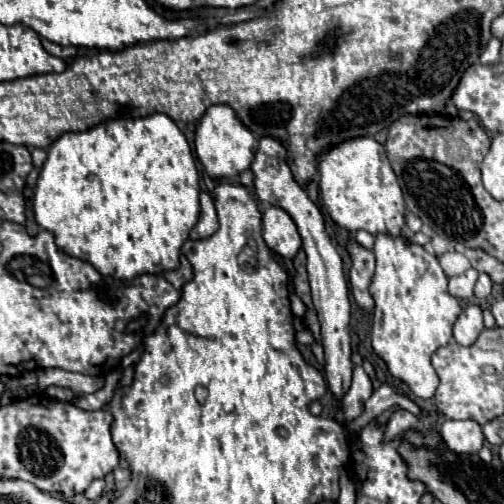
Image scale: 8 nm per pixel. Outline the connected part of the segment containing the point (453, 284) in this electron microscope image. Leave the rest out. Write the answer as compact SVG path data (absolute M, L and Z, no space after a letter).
M471 268L461 276L449 278L449 294L453 294L455 298L461 298L461 300L471 300L475 282L477 282L477 270Z

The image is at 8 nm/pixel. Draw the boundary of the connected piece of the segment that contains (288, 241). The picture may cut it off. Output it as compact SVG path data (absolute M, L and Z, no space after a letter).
M277 206L263 210L263 238L283 258L293 258L301 250L301 236L293 218Z

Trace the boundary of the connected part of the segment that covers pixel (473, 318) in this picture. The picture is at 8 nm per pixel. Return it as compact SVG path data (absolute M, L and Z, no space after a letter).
M469 304L467 308L463 308L461 316L453 326L453 338L461 346L471 346L481 334L481 330L483 330L483 312L477 304Z

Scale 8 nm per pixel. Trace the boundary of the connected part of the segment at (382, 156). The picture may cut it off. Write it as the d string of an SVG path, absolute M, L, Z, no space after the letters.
M371 136L357 140L345 140L331 150L317 154L319 190L325 212L331 214L335 224L349 232L367 230L371 234L387 232L399 236L405 228L405 204L403 192L397 184L397 176L387 160L385 148Z

